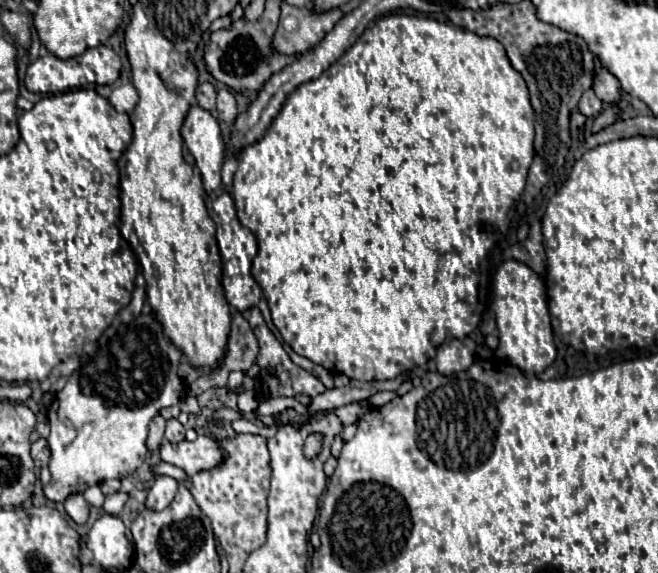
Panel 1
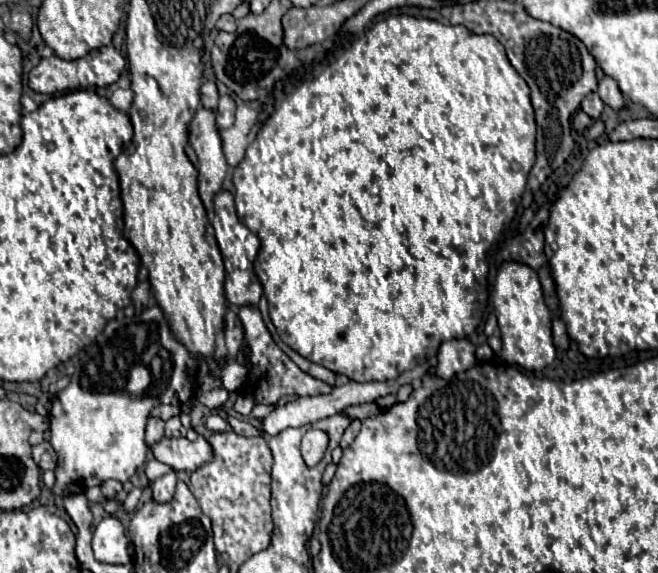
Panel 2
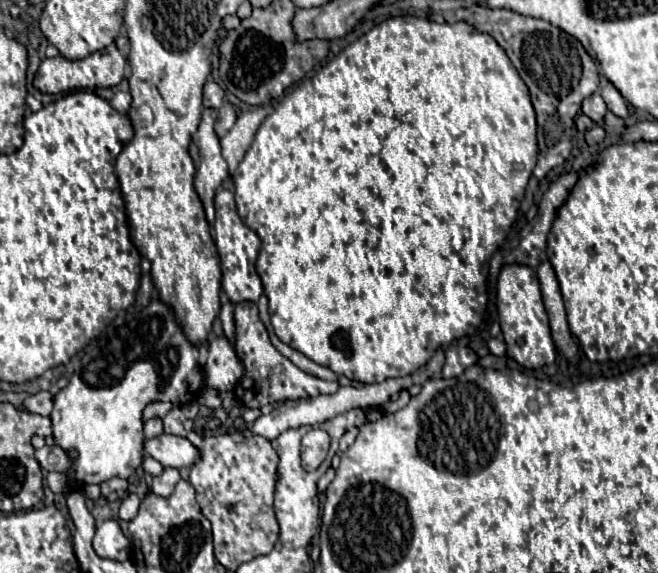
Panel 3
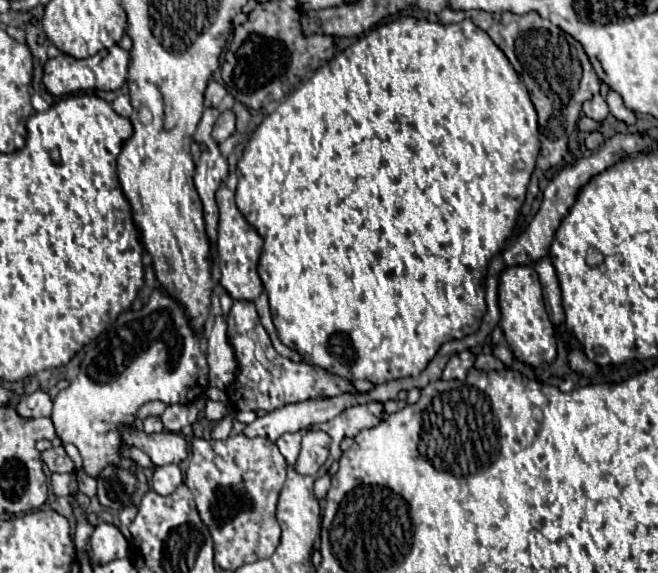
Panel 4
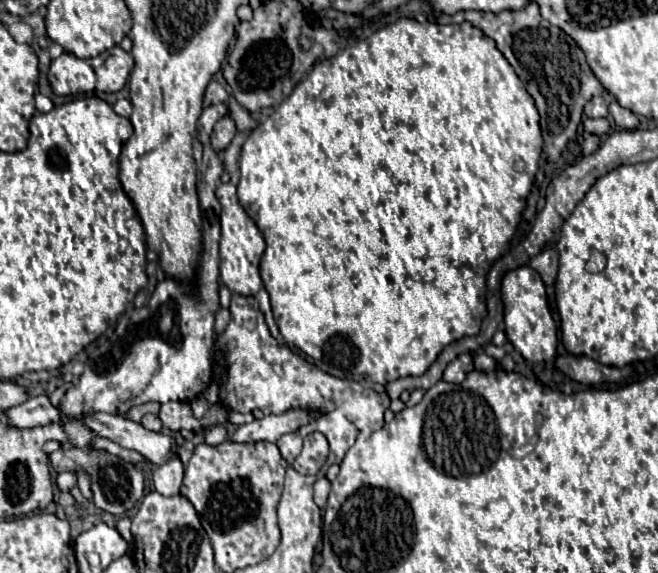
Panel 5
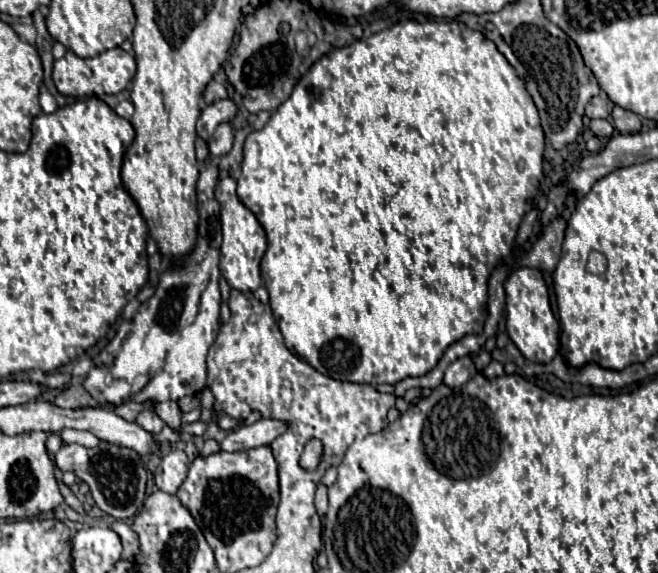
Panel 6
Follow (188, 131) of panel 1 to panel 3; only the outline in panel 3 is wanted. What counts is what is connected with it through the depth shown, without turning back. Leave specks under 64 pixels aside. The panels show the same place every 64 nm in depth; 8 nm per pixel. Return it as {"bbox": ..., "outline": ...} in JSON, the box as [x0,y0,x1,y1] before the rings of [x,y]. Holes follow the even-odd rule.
{"bbox":[192,108,228,224],"outline":[[[204,108],[200,126],[192,138],[192,142],[200,150],[200,166],[196,172],[196,192],[204,204],[206,218],[212,224],[214,222],[214,196],[216,190],[222,186],[222,182],[228,178],[228,164],[220,154],[220,138],[214,132],[216,122],[216,110]]]}

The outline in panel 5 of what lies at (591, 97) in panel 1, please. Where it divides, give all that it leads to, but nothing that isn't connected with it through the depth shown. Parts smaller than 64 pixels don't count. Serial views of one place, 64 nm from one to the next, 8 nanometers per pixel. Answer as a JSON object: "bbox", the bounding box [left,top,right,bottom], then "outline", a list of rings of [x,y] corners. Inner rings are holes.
{"bbox":[584,96,608,118],"outline":[[[602,96],[598,98],[592,98],[586,106],[584,106],[584,114],[588,118],[606,118],[608,116],[608,104]]]}

